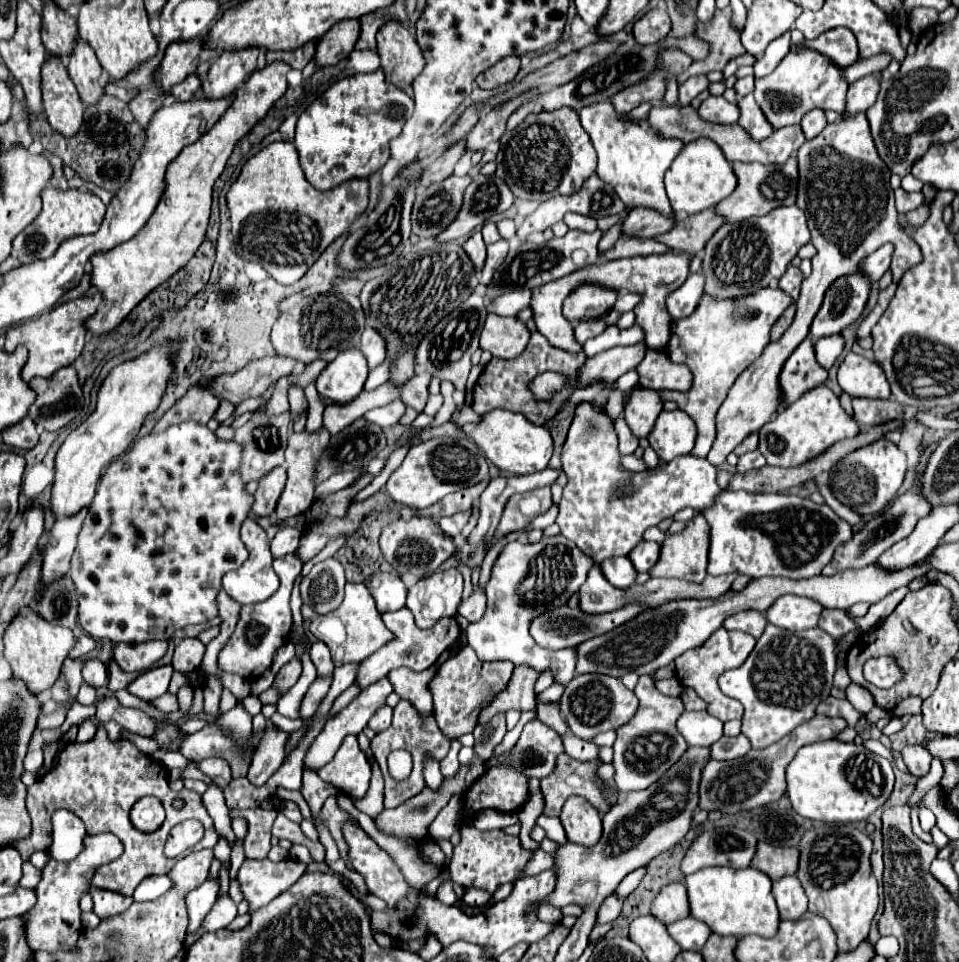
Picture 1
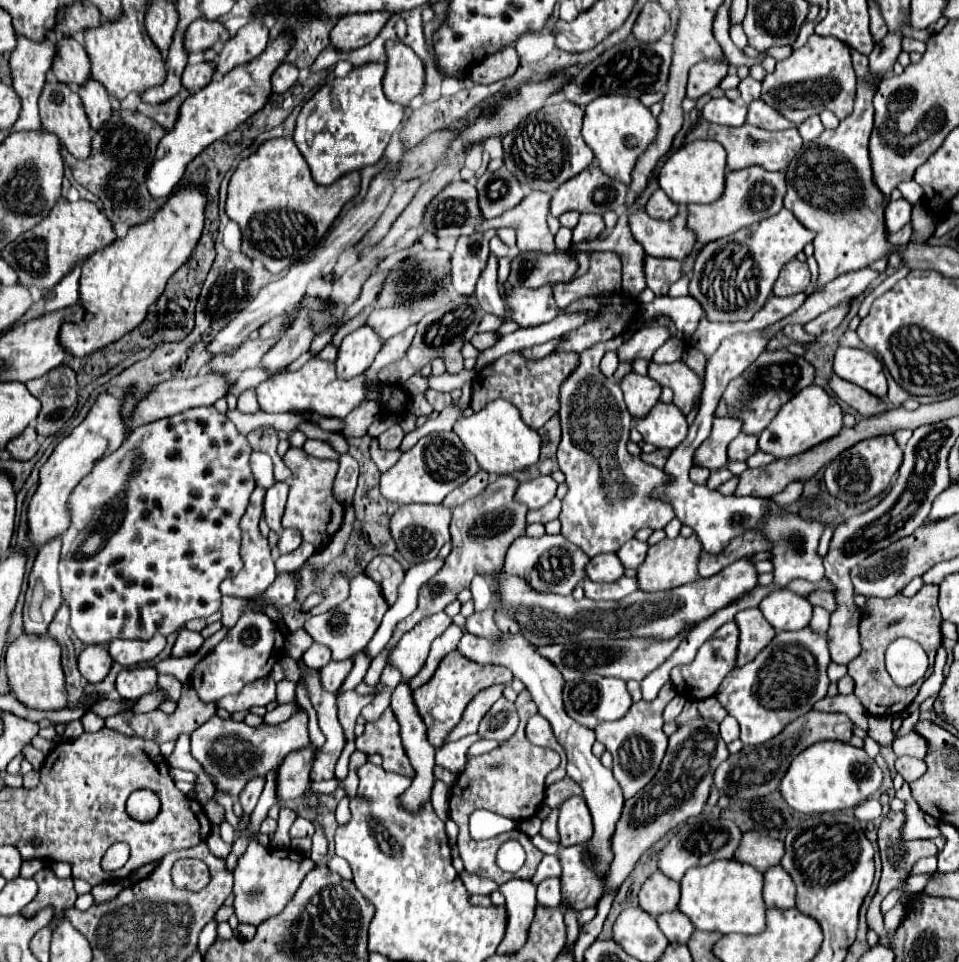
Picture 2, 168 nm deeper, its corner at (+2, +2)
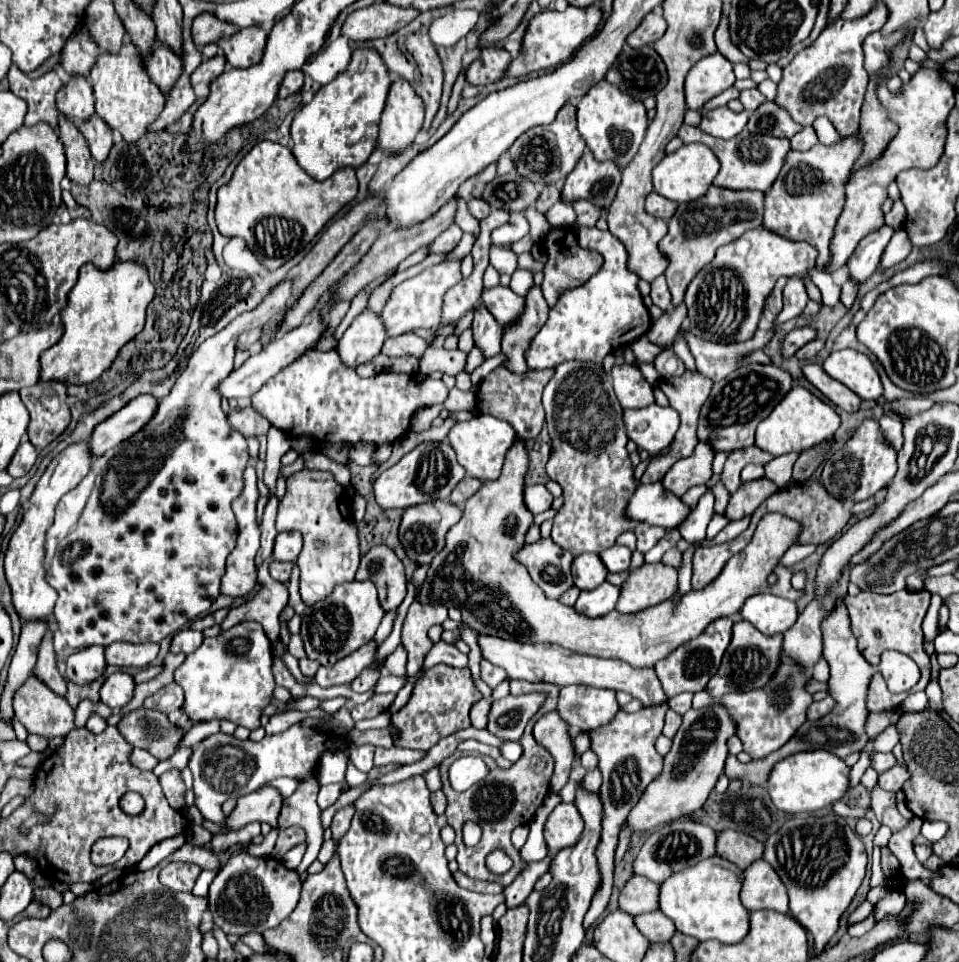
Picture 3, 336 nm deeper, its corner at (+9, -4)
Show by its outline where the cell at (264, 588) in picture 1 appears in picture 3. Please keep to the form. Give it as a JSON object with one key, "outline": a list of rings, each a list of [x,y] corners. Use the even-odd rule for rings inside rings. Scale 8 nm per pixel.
{"outline":[[[250,461],[244,469],[244,489],[242,489],[240,497],[236,497],[234,503],[232,503],[232,509],[234,509],[234,515],[236,515],[236,521],[238,521],[238,543],[232,549],[232,553],[228,555],[226,575],[222,577],[222,587],[220,587],[220,591],[224,595],[230,595],[230,597],[244,597],[256,587],[254,557],[256,557],[258,547],[260,547],[260,527],[256,523],[256,501],[258,501],[256,471],[254,471],[254,463]]]}

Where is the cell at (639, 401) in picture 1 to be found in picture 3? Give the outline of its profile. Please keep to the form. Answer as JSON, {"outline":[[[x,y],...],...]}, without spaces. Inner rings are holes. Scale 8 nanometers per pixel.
{"outline":[[[616,363],[610,375],[612,375],[616,397],[624,409],[640,409],[654,403],[652,385],[642,377],[636,365]]]}

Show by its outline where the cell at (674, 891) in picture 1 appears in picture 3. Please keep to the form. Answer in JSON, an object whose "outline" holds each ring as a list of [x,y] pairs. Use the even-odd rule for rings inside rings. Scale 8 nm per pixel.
{"outline":[[[632,875],[620,891],[618,907],[632,917],[640,913],[656,911],[658,909],[658,885],[648,881],[646,877]]]}

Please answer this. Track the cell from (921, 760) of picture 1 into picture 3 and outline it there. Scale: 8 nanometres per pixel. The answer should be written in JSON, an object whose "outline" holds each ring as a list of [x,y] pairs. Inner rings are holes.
{"outline":[[[894,765],[894,767],[888,769],[886,773],[878,775],[878,785],[880,785],[880,789],[884,789],[884,791],[896,793],[896,791],[902,789],[902,785],[904,785],[906,779],[908,779],[908,769],[906,769],[906,767],[900,767],[900,765]]]}

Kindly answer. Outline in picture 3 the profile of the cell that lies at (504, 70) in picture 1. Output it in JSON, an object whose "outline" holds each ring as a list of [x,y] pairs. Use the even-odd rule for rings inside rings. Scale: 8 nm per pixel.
{"outline":[[[490,45],[480,51],[480,57],[474,59],[466,69],[466,81],[470,85],[482,87],[488,83],[496,83],[508,69],[512,57],[506,49]]]}

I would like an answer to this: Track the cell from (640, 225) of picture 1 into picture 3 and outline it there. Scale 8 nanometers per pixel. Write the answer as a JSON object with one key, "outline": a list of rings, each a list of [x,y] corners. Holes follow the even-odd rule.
{"outline":[[[650,193],[646,197],[646,211],[658,219],[664,219],[668,221],[672,217],[672,213],[676,211],[676,203],[658,195],[658,193]]]}

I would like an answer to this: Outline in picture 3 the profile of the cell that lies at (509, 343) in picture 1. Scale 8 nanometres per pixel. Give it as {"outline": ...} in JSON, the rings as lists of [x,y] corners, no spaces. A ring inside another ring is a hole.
{"outline":[[[430,345],[422,359],[420,359],[420,373],[428,375],[432,371],[448,373],[448,375],[458,375],[466,365],[466,353],[456,349],[456,351],[446,351],[442,345]]]}

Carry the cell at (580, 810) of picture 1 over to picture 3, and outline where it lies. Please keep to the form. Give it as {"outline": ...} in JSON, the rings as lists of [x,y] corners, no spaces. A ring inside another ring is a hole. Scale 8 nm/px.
{"outline":[[[560,803],[546,819],[544,841],[550,853],[558,853],[578,841],[584,829],[584,821],[574,803]]]}

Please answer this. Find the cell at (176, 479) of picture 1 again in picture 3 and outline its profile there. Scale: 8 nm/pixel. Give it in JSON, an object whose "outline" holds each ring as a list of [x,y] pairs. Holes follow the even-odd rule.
{"outline":[[[286,281],[286,283],[280,283],[278,287],[274,287],[252,313],[240,315],[236,321],[232,321],[232,325],[228,325],[226,329],[216,333],[216,337],[210,337],[208,341],[204,341],[192,353],[192,357],[188,361],[188,367],[180,373],[180,377],[178,377],[176,385],[172,387],[172,391],[160,401],[154,417],[136,435],[122,441],[118,447],[106,451],[102,457],[96,457],[92,461],[92,465],[90,465],[88,475],[78,483],[78,487],[74,487],[72,491],[68,491],[60,499],[60,503],[56,507],[56,517],[54,517],[52,529],[68,529],[68,533],[62,539],[58,539],[58,545],[56,545],[54,553],[52,553],[50,565],[46,567],[46,581],[50,583],[50,587],[54,587],[58,591],[58,601],[56,601],[56,607],[54,607],[58,626],[53,636],[53,646],[56,653],[60,652],[65,646],[70,646],[72,649],[82,649],[82,647],[90,647],[90,645],[106,647],[106,645],[116,643],[116,641],[128,641],[128,643],[150,643],[152,641],[152,643],[160,643],[164,637],[180,631],[186,623],[190,623],[196,617],[208,613],[210,605],[220,595],[220,579],[226,573],[226,557],[234,549],[236,535],[238,535],[236,519],[234,519],[234,513],[232,513],[230,505],[240,495],[240,487],[244,487],[242,471],[244,471],[250,455],[248,455],[248,445],[246,445],[244,435],[240,431],[236,431],[228,423],[228,415],[220,407],[222,397],[218,393],[218,385],[232,371],[232,361],[234,361],[238,335],[252,329],[252,325],[262,327],[280,309],[284,309],[284,305],[288,303],[288,297],[292,297],[292,285],[288,285],[288,281]]]}

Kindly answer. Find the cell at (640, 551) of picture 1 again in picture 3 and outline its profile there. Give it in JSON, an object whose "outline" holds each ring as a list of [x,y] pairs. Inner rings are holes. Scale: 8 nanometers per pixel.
{"outline":[[[612,545],[600,553],[600,559],[610,573],[626,571],[630,565],[630,557],[632,557],[632,551],[622,545]]]}

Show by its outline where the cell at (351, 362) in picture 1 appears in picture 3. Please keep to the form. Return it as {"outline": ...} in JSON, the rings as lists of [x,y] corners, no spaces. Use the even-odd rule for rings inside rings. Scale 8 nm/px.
{"outline":[[[364,309],[338,341],[338,355],[348,367],[356,369],[356,365],[368,363],[376,353],[380,353],[384,341],[386,331],[382,317],[370,309]]]}

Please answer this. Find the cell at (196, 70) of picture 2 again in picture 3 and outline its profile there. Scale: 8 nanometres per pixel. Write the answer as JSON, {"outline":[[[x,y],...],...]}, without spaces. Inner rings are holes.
{"outline":[[[216,55],[216,57],[204,61],[204,63],[194,71],[194,75],[192,75],[192,85],[214,81],[214,79],[224,71],[224,67],[226,67],[224,55]]]}

